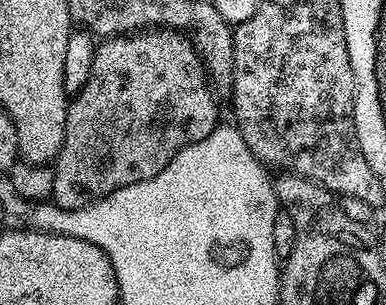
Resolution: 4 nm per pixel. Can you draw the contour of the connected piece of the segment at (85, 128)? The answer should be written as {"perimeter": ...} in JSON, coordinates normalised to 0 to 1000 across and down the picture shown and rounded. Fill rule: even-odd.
{"perimeter":[[[391,89],[378,102],[352,102],[345,108],[321,108],[301,115],[285,128],[267,128],[249,144],[246,177],[241,180],[241,220],[231,233],[231,259],[220,259],[220,285],[181,321],[174,351],[174,387],[168,390],[168,456],[158,469],[153,511],[137,531],[142,584],[137,587],[137,626],[132,646],[163,685],[223,689],[244,675],[249,659],[277,646],[293,626],[313,613],[334,613],[345,600],[365,600],[404,580],[427,548],[456,515],[479,482],[531,456],[570,407],[567,344],[557,334],[562,315],[539,246],[536,226],[526,213],[526,190],[513,164],[505,161],[503,138],[492,118],[472,102],[456,102],[430,89]]]}

